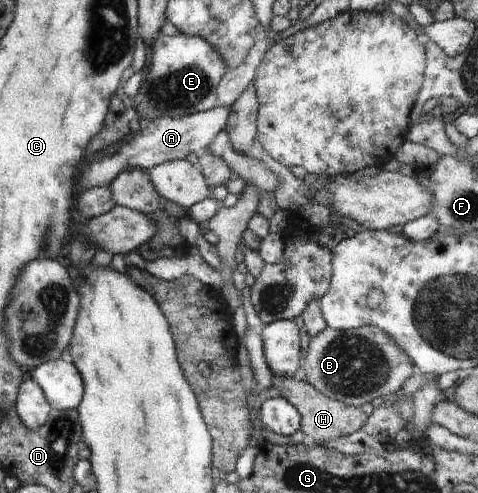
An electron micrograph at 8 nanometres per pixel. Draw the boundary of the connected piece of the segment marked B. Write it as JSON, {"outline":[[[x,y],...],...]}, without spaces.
{"outline":[[[374,325],[343,331],[327,326],[309,341],[302,360],[306,382],[324,396],[353,407],[372,402],[374,398],[400,393],[403,384],[416,370],[411,358],[393,338]]]}

